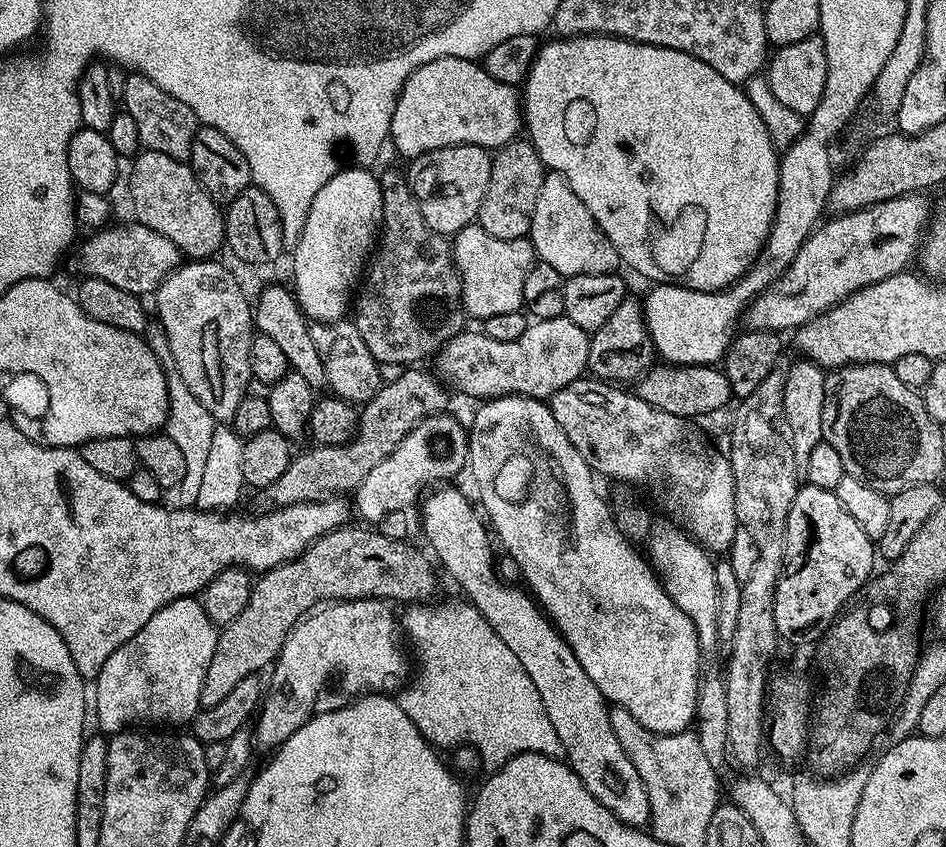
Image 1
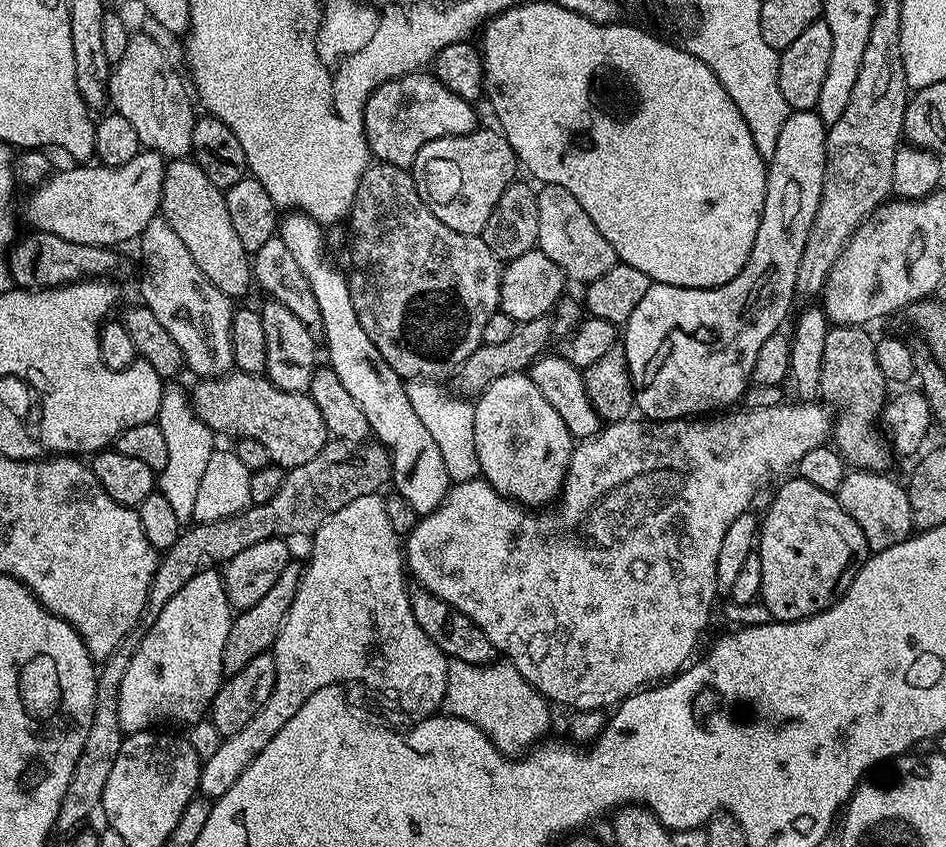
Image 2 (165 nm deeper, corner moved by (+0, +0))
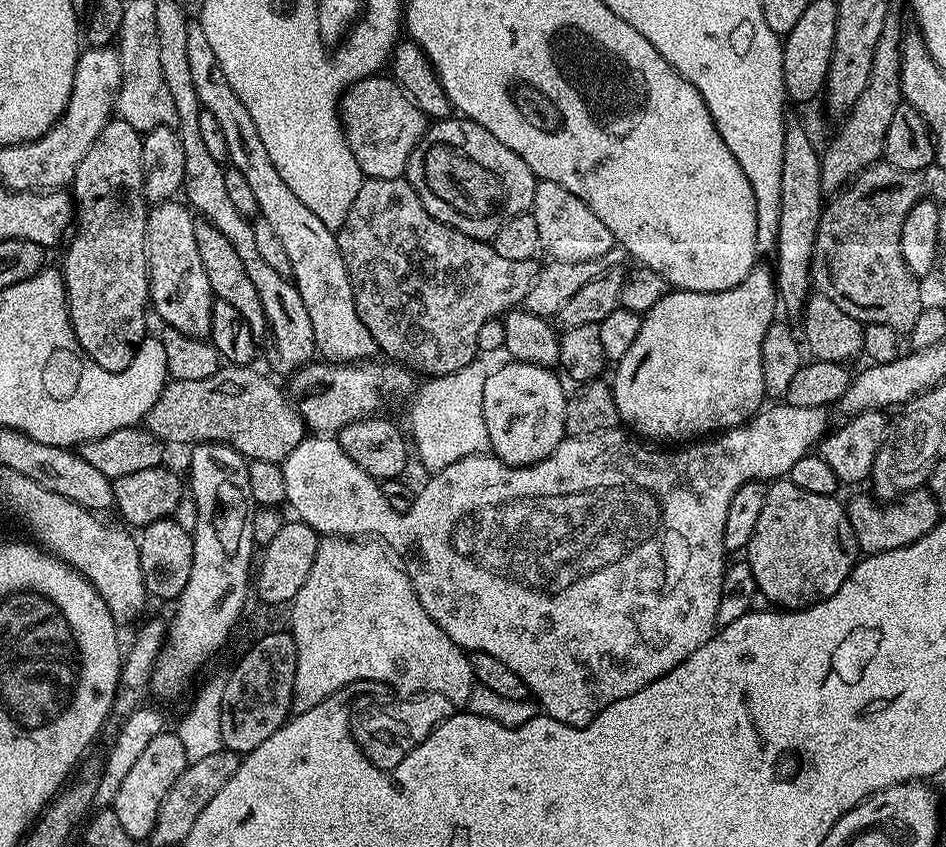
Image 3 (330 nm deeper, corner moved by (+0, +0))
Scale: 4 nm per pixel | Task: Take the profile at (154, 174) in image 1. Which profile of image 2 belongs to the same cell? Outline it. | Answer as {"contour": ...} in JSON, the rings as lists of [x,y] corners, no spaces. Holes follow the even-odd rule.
{"contour":[[[176,158],[165,165],[160,212],[164,223],[182,238],[186,250],[190,250],[190,258],[194,258],[198,270],[202,270],[222,294],[229,298],[247,294],[248,287],[254,284],[250,253],[238,239],[234,222],[230,222],[223,189],[214,186],[194,160]]]}

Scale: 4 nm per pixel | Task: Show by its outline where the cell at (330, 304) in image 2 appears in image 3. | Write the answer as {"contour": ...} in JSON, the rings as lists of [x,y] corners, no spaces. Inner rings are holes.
{"contour":[[[189,23],[186,47],[190,75],[194,90],[198,90],[200,107],[218,118],[218,126],[222,126],[222,134],[226,137],[227,163],[236,168],[238,174],[246,178],[246,182],[250,182],[250,191],[260,207],[259,219],[265,220],[274,234],[278,234],[290,258],[291,279],[298,294],[302,294],[302,306],[306,306],[306,314],[310,314],[317,353],[328,362],[359,362],[375,357],[378,349],[370,330],[366,330],[366,326],[362,326],[362,318],[358,318],[354,290],[350,286],[346,262],[336,241],[336,232],[328,228],[326,222],[318,218],[318,214],[313,214],[294,195],[294,190],[282,182],[282,174],[274,170],[274,162],[270,162],[270,154],[266,154],[266,145],[258,135],[254,118],[250,118],[250,110],[242,106],[242,98],[234,94],[234,86],[230,86],[226,74],[222,74],[222,66],[218,66],[218,58],[210,46],[210,38],[200,23]]]}

